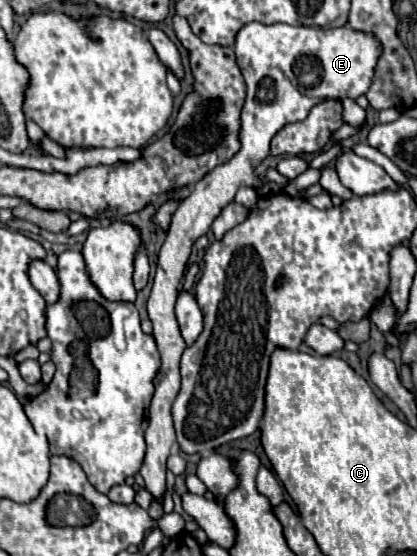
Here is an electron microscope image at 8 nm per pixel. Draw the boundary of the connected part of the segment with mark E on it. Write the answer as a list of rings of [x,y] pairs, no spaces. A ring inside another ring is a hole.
[[[258,22],[246,24],[236,36],[236,60],[246,82],[246,104],[242,108],[242,148],[234,160],[208,172],[200,182],[194,184],[192,194],[178,206],[172,216],[166,242],[158,254],[158,268],[148,298],[148,316],[154,326],[154,340],[160,352],[160,368],[154,378],[154,396],[148,412],[146,428],[146,460],[140,476],[154,498],[160,498],[166,490],[166,458],[170,446],[176,442],[172,422],[172,402],[180,390],[180,358],[186,350],[186,342],[180,334],[174,304],[178,298],[178,284],[184,274],[190,250],[196,238],[204,236],[214,218],[224,206],[228,206],[240,186],[260,188],[266,180],[258,178],[252,170],[258,162],[268,156],[272,136],[286,124],[304,120],[312,106],[322,100],[336,98],[358,98],[368,92],[374,76],[374,66],[380,56],[380,44],[374,36],[354,32],[350,26],[342,28],[310,28],[310,26],[288,26],[274,24],[264,26]]]

